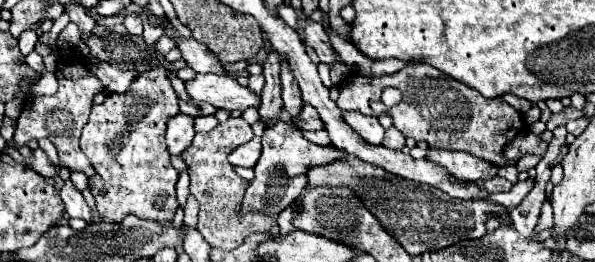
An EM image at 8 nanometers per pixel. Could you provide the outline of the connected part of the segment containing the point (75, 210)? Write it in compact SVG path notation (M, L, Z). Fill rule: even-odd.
M68 180L64 182L62 190L60 190L60 198L62 202L66 204L66 212L70 218L80 218L80 220L86 220L86 222L92 222L92 210L88 208L84 196L74 188L74 184Z

